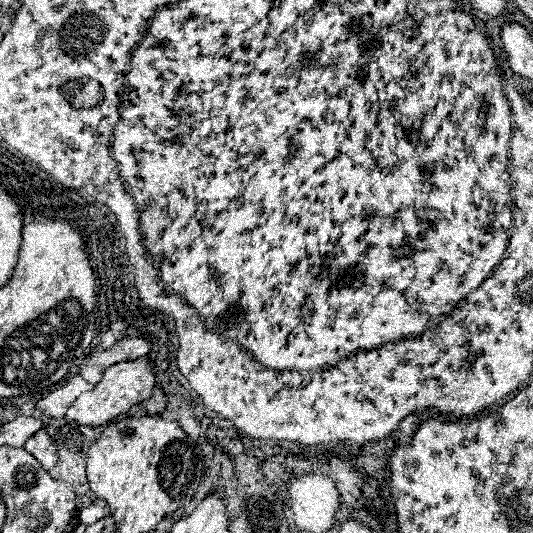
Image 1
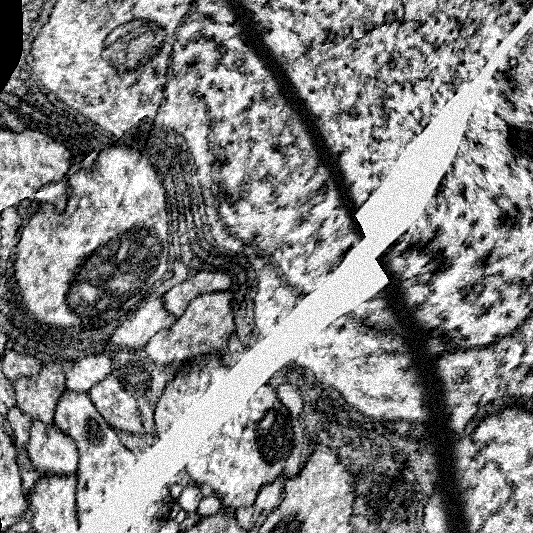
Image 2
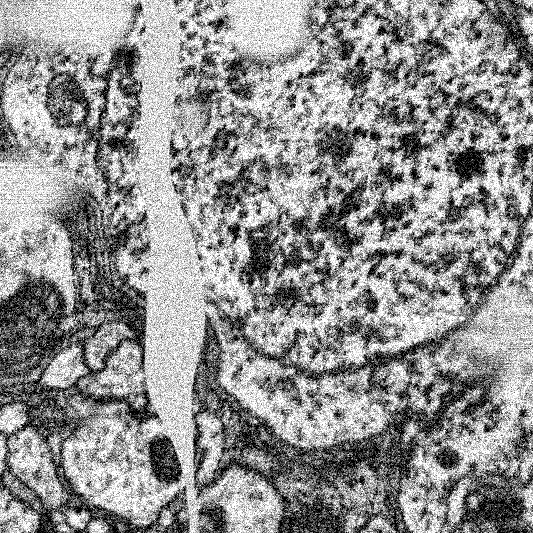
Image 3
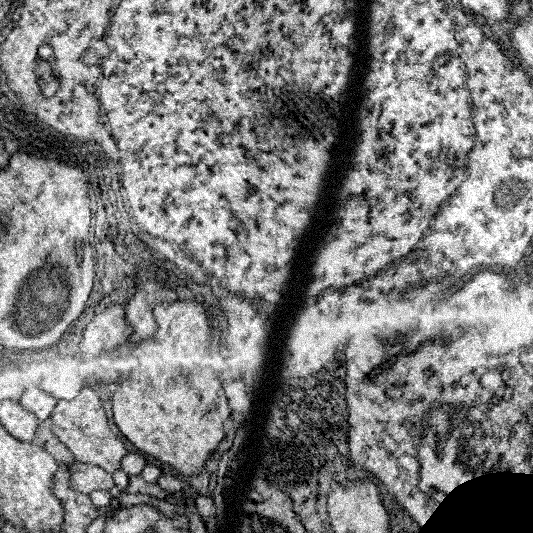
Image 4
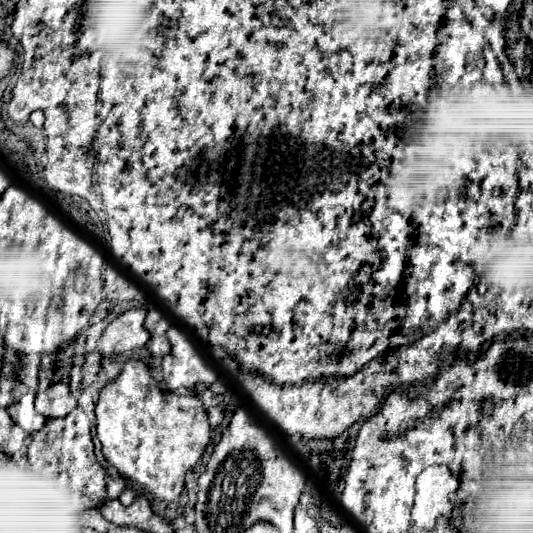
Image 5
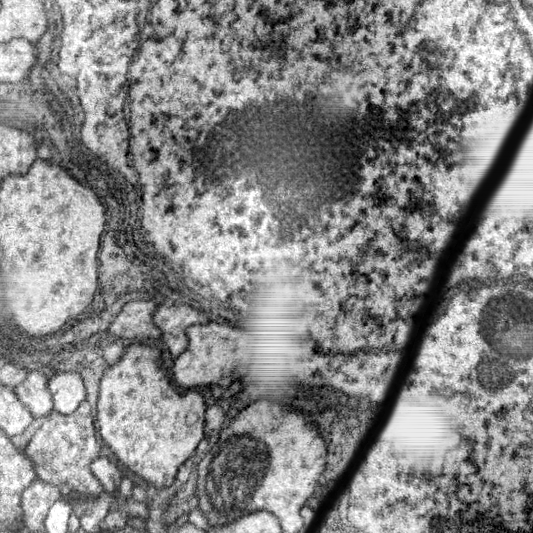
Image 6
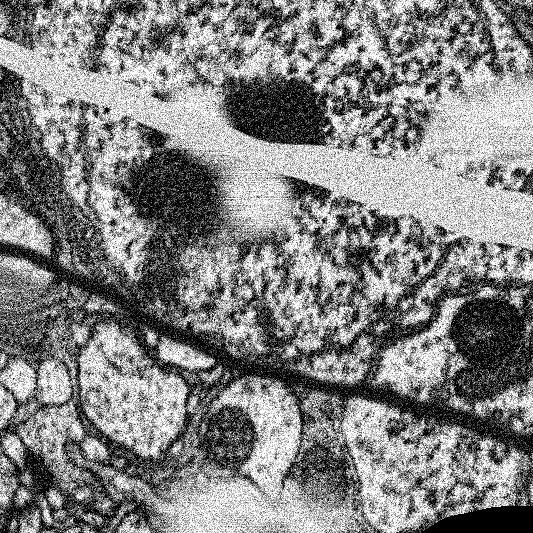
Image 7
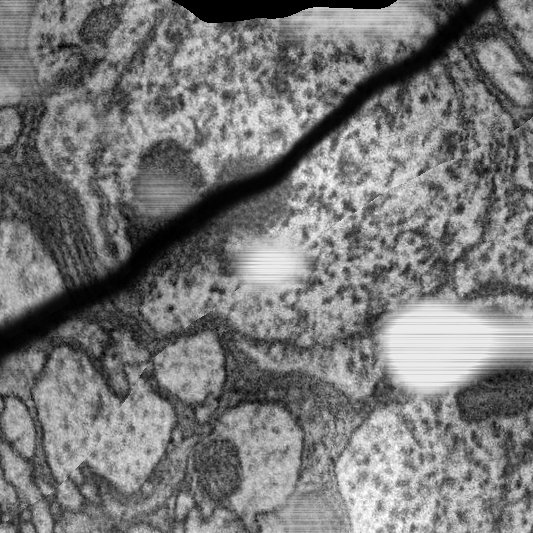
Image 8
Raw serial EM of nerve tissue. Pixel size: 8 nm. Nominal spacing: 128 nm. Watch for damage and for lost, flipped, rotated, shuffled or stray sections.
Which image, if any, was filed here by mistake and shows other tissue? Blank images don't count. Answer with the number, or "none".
none

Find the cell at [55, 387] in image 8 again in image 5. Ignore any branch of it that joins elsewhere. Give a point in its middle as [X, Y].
[156, 437]

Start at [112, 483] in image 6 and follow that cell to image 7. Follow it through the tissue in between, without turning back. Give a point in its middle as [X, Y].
[98, 450]

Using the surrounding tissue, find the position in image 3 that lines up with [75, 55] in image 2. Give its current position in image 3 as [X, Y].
[30, 92]

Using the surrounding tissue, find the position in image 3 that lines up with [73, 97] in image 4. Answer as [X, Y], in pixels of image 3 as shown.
[75, 136]

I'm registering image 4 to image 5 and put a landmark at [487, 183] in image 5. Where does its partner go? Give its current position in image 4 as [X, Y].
[437, 110]

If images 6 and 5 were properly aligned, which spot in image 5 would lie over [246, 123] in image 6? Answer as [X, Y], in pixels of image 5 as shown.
[212, 154]

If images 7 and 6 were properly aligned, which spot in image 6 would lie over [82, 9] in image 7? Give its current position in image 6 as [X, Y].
[128, 10]

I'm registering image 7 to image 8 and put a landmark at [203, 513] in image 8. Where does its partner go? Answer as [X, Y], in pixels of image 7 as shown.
[224, 466]

